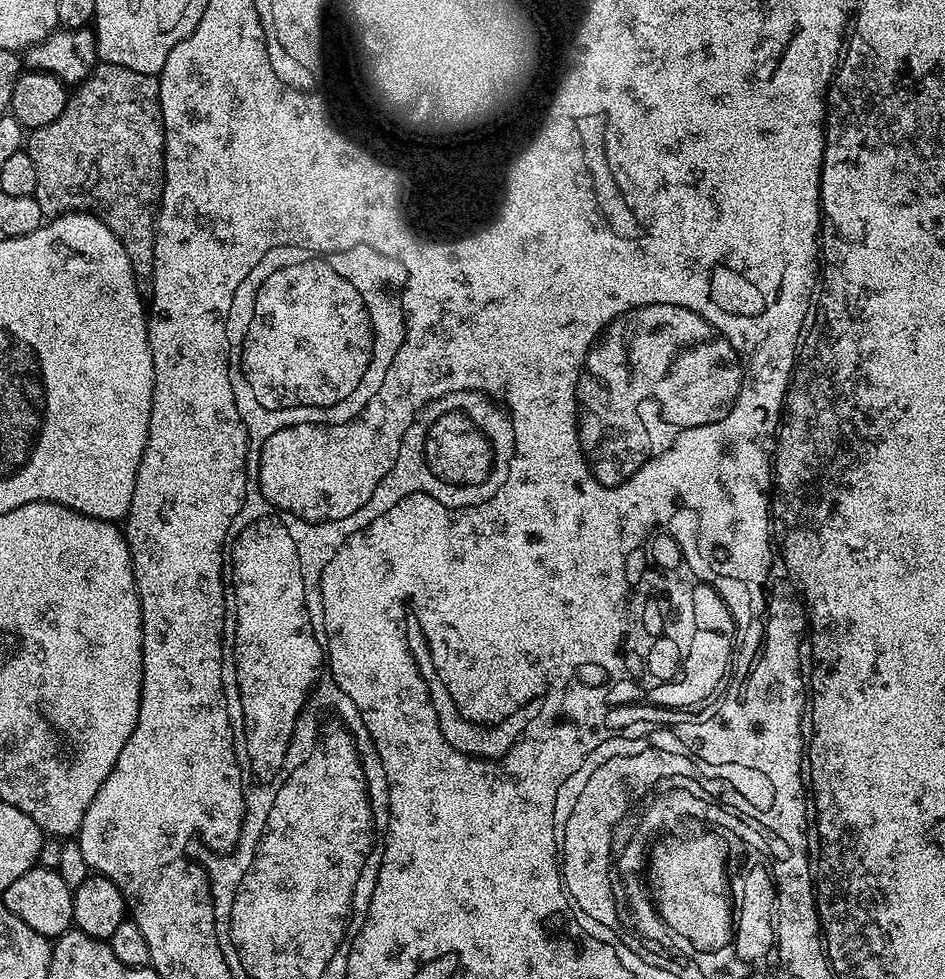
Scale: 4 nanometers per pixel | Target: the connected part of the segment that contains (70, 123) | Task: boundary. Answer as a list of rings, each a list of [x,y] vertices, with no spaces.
[[[97,63],[92,73],[75,85],[74,91],[66,102],[66,110],[50,122],[50,126],[31,129],[26,140],[26,151],[34,162],[34,170],[38,174],[36,183],[36,201],[42,206],[45,217],[55,218],[65,212],[91,212],[124,244],[126,254],[132,263],[134,274],[141,281],[151,281],[154,270],[154,242],[156,241],[156,213],[160,210],[160,199],[164,193],[164,119],[160,109],[160,82],[156,76],[138,74],[138,70],[126,70],[126,66]]]

